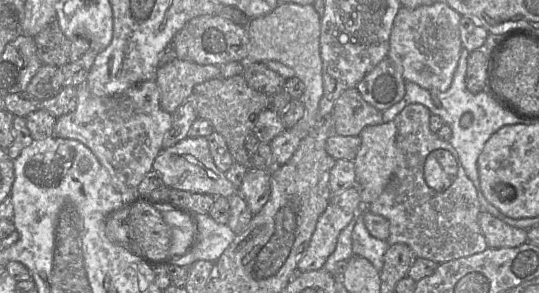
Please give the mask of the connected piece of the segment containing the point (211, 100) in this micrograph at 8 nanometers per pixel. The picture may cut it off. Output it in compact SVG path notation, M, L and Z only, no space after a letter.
M238 74L228 78L218 77L197 85L191 98L195 104L197 117L209 121L214 131L224 137L234 162L247 169L252 168L245 148L245 140L253 134L260 113L269 108L270 96L251 88L243 74Z

